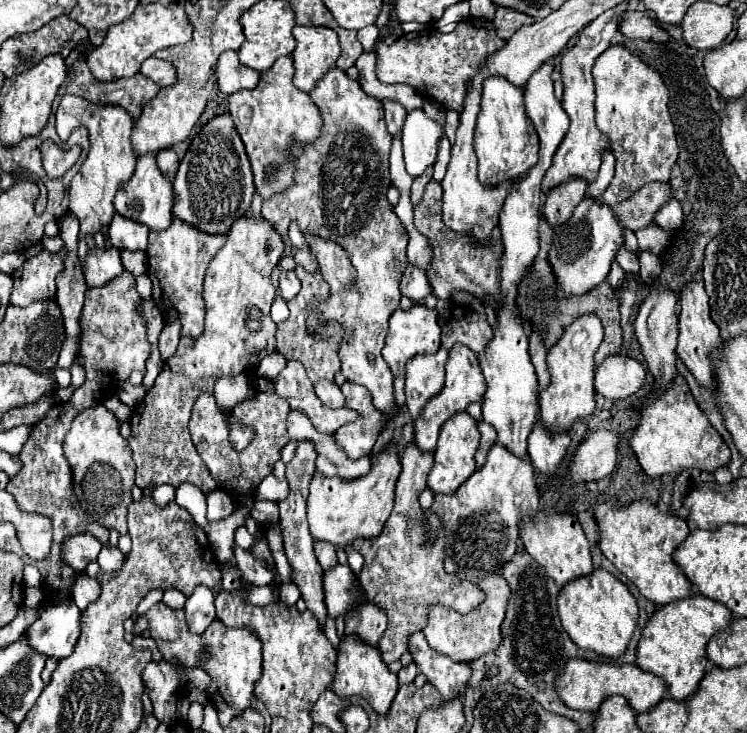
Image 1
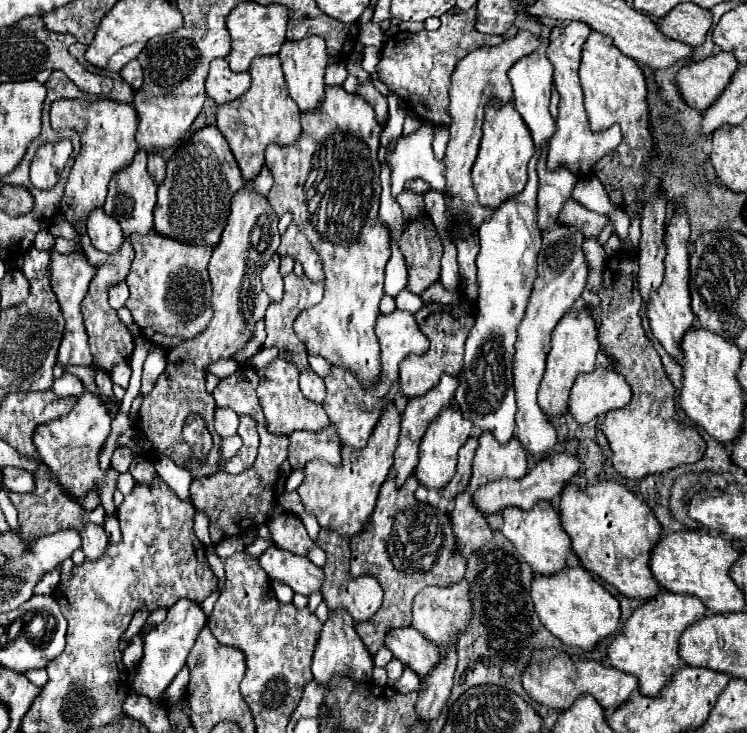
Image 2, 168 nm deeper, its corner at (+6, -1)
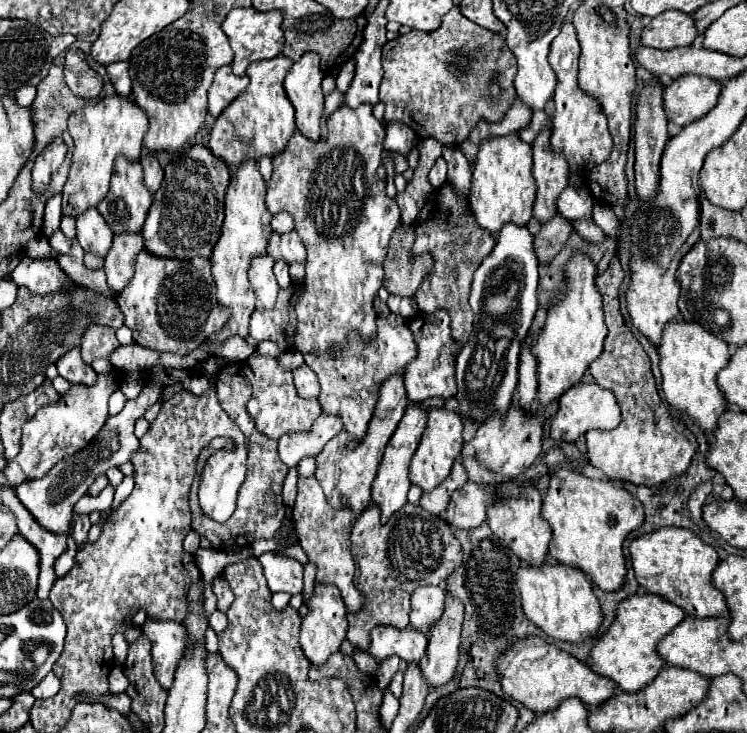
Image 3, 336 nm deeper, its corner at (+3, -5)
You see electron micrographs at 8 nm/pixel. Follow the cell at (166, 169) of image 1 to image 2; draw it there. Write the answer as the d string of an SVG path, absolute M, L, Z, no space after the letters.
M158 152L148 154L148 172L156 184L160 184L166 178L166 162Z

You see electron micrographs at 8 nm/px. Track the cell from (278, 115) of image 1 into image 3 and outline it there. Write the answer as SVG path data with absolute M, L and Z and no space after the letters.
M275 56L271 60L257 60L251 62L247 68L249 86L235 98L223 114L215 120L209 136L209 150L221 158L227 166L235 168L243 160L259 160L263 156L279 154L289 138L295 132L295 110L285 94L283 78L291 70L293 62L285 56Z

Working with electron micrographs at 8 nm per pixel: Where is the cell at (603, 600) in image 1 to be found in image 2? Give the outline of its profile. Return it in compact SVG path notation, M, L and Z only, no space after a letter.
M582 566L564 568L554 576L534 576L532 600L540 622L572 648L594 650L620 624L620 602Z

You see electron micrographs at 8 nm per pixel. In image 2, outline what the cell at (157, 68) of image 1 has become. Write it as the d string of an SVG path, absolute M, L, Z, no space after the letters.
M132 60L128 62L128 66L124 66L124 70L120 72L122 78L134 88L134 90L140 90L142 82L144 82L144 72L142 72L142 66L138 60Z

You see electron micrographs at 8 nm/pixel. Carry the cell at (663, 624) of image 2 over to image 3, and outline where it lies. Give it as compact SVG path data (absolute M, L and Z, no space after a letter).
M633 594L619 602L615 622L597 638L589 652L589 668L597 674L613 680L623 692L637 692L647 686L663 668L663 660L657 654L657 642L671 632L685 618L679 606L663 600L655 594Z

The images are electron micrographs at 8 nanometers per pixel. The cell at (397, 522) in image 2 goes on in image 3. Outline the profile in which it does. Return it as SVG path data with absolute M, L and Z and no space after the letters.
M405 504L387 524L379 522L379 508L367 508L351 530L351 556L355 558L355 586L365 596L363 608L347 614L347 640L357 650L369 648L369 636L375 626L389 624L403 630L409 624L409 596L415 588L427 584L445 584L447 576L461 564L461 548L445 520L427 514L421 506Z

